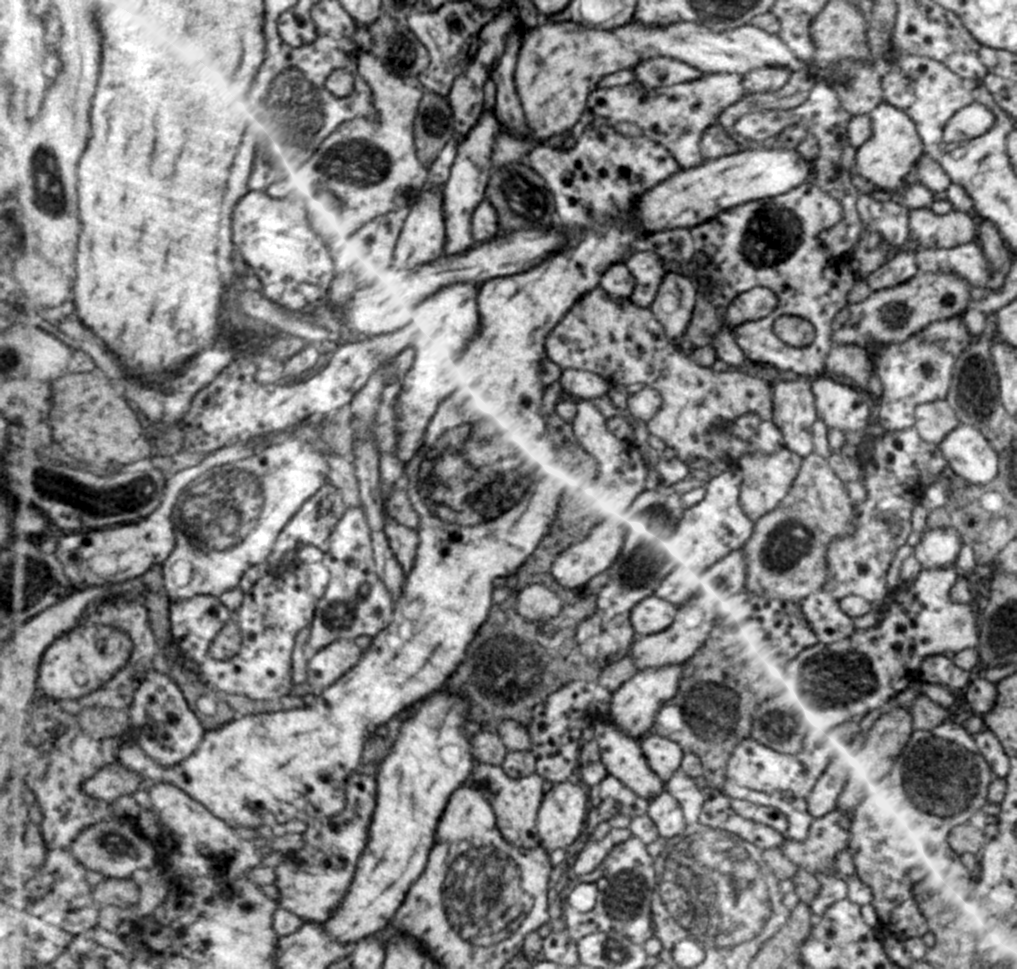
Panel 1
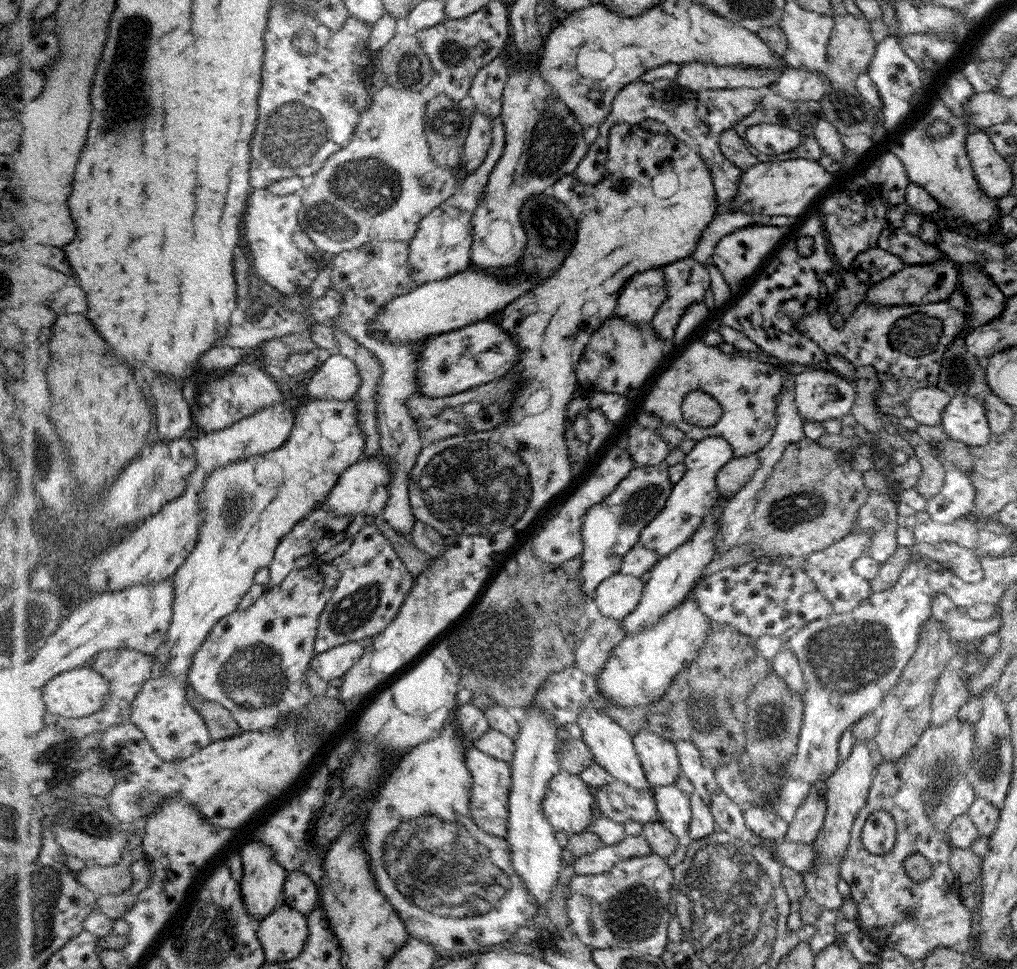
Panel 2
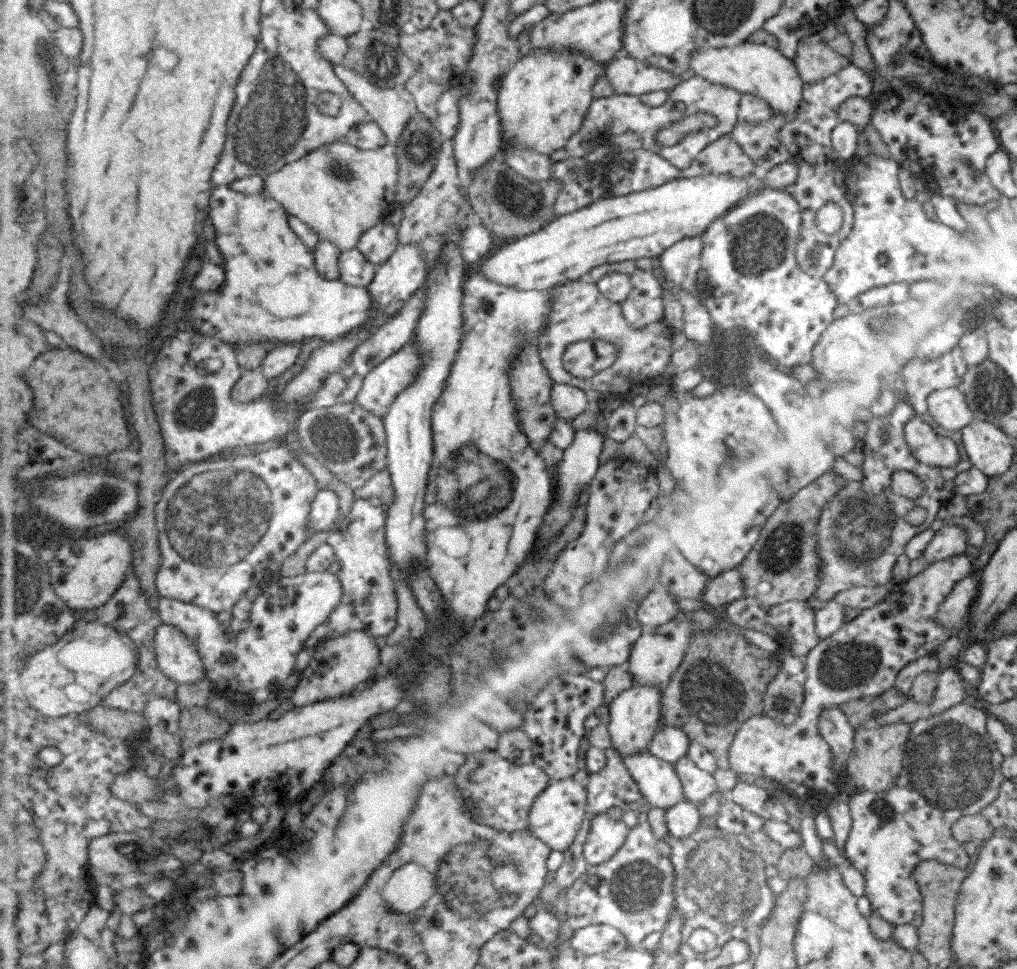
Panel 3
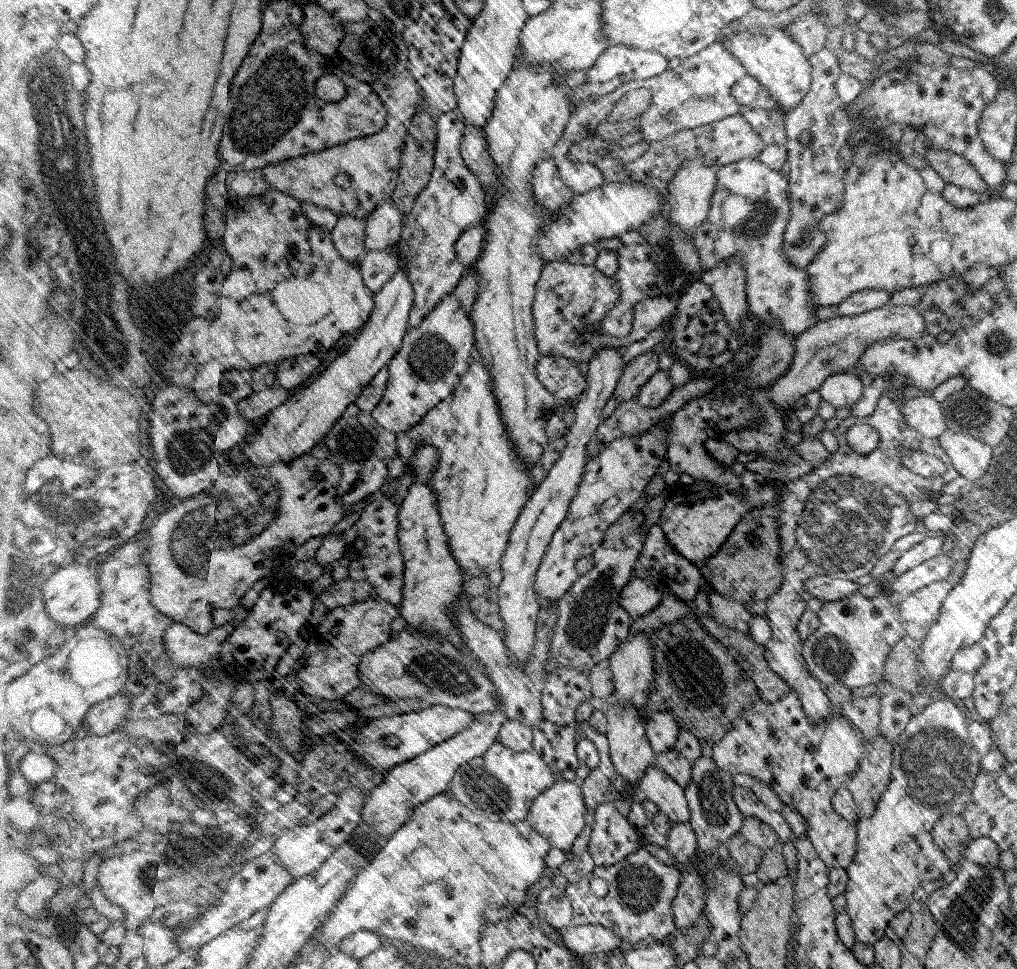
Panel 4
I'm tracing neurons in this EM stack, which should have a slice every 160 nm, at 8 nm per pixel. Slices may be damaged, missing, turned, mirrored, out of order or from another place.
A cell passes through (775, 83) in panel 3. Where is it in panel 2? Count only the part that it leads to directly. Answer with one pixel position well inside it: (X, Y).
(589, 57)

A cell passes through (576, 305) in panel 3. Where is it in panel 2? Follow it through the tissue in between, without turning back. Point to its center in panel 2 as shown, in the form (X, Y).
(634, 360)

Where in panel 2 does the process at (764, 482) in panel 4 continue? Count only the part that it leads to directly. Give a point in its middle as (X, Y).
(694, 497)

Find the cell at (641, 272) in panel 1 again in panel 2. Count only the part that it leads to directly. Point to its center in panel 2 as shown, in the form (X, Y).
(686, 282)

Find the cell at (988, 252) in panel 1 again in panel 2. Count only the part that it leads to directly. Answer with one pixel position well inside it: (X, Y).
(987, 304)

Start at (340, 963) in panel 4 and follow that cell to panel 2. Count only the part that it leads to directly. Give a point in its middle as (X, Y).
(282, 936)

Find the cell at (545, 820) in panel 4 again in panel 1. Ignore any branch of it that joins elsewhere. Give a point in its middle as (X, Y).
(564, 813)

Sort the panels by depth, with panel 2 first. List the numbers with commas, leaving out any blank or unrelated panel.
2, 1, 3, 4

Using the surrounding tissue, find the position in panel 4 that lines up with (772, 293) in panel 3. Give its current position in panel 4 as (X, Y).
(767, 277)

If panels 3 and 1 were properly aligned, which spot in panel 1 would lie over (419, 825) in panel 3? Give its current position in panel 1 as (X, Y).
(436, 848)

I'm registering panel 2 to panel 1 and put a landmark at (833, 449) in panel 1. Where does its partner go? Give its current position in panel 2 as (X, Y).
(823, 427)

